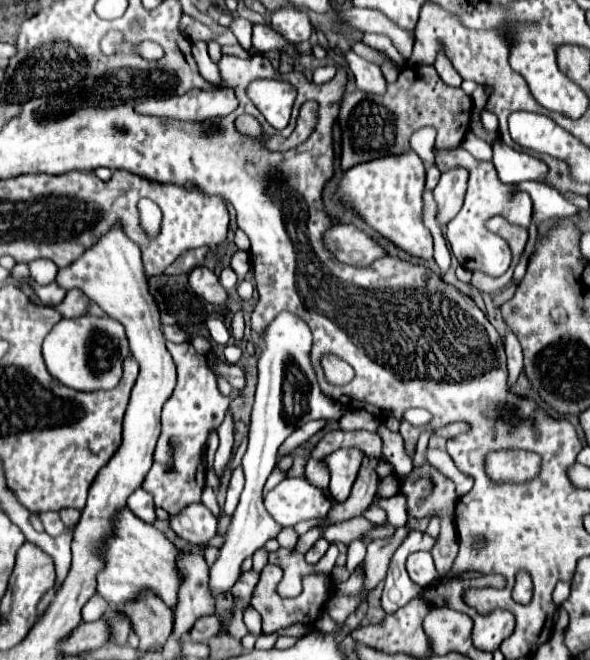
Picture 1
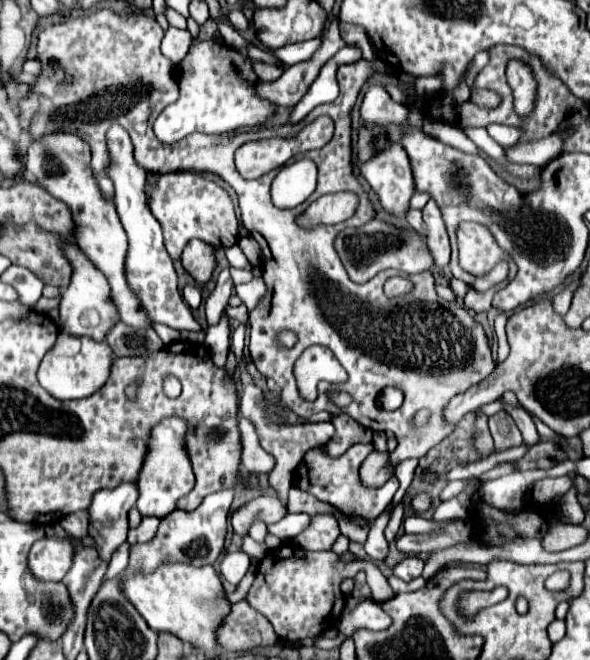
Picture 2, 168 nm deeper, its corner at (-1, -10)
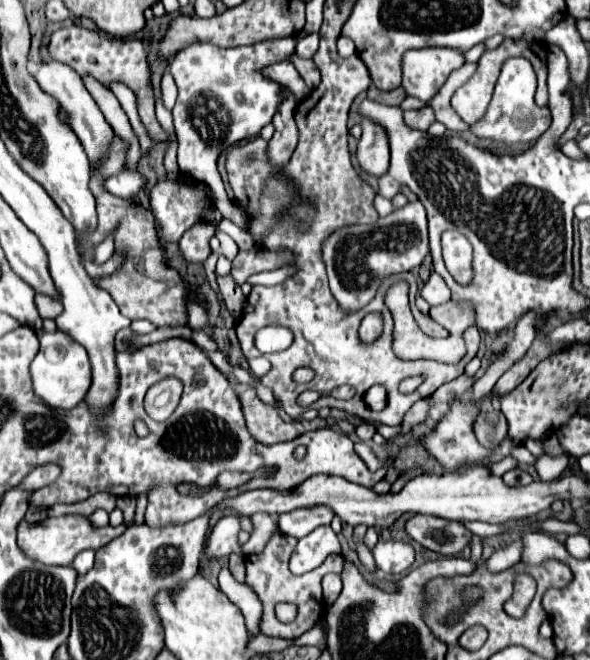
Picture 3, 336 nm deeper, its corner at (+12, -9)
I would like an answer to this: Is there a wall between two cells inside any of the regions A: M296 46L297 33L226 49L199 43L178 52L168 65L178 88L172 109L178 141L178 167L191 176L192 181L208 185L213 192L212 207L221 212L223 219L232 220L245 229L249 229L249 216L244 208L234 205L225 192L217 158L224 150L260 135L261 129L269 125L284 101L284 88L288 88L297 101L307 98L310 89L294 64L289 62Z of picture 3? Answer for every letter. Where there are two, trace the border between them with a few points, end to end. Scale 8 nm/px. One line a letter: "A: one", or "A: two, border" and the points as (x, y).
A: two, border (288, 61), (272, 63), (261, 71), (264, 75), (284, 87)

